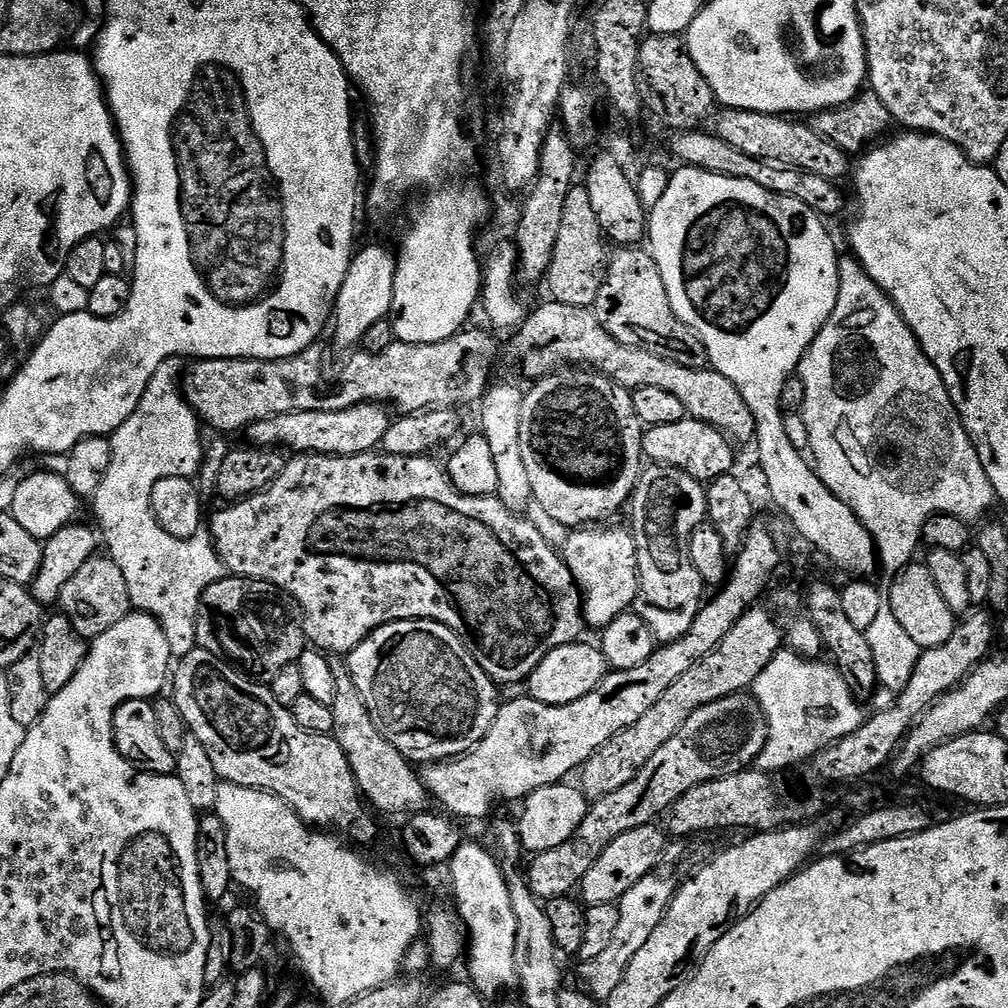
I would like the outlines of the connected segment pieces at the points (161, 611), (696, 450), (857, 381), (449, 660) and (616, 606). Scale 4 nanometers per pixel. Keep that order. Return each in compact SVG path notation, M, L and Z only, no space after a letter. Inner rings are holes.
M173 358L162 362L162 366L154 370L154 378L150 378L134 414L130 414L130 418L122 422L120 429L112 433L110 470L106 470L106 478L102 478L102 486L98 486L94 497L97 520L95 523L102 533L106 548L108 544L107 555L116 563L118 570L122 570L122 578L126 580L126 590L133 609L153 616L160 623L166 634L166 642L170 642L170 650L176 658L190 654L198 646L196 616L200 612L200 596L209 586L224 579L226 575L224 563L220 561L220 555L217 554L216 546L207 531L202 530L196 536L179 540L162 530L152 512L154 486L162 482L162 478L195 477L195 472L204 460L204 444L200 441L202 421L196 411L184 401L180 364L179 359Z
M685 418L682 422L669 422L667 426L654 426L647 429L644 434L644 456L650 458L652 464L665 464L677 468L701 482L717 480L719 476L729 475L733 471L732 463L735 462L736 456L732 453L732 448L734 448L733 441L729 440L723 432L719 432L706 422L691 418Z
M855 258L841 259L838 270L838 302L834 306L834 314L822 326L822 330L814 338L814 342L808 347L808 352L800 362L798 375L804 389L806 398L804 399L803 417L806 430L809 431L809 449L811 459L814 461L816 472L822 478L822 482L830 489L834 495L859 518L860 523L866 526L866 530L872 535L872 540L876 543L878 553L878 564L881 569L885 568L888 574L900 572L904 567L913 563L916 547L921 547L922 526L932 516L947 514L963 520L965 522L980 522L991 510L992 504L997 503L996 491L978 458L978 450L970 442L970 438L964 429L964 423L960 421L958 410L946 390L946 382L942 382L942 374L926 358L922 346L916 341L916 335L910 330L910 326L900 316L900 312L892 304L890 297L866 274L866 270Z
M433 620L390 622L386 626L371 632L353 652L347 653L346 663L348 672L352 675L354 686L358 686L358 690L366 702L366 710L370 710L370 718L374 718L374 726L384 735L386 742L394 745L407 760L411 760L413 765L416 766L438 764L441 760L450 760L472 751L472 747L488 733L500 709L497 685L481 670L478 662L469 654L467 646L454 634L454 630L450 630Z
M584 526L568 533L568 540L562 547L564 565L570 574L582 597L582 620L596 630L603 630L614 622L622 613L629 611L636 603L636 595L640 593L640 575L636 573L636 547L631 531L624 528L604 528L608 526Z

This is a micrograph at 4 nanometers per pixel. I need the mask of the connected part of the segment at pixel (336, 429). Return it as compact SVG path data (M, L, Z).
M370 403L359 404L350 410L282 414L254 422L246 429L246 436L252 439L249 441L257 448L287 450L292 454L313 452L319 456L357 456L379 447L382 434L386 434L390 423L390 416L384 412L387 411L381 405Z

